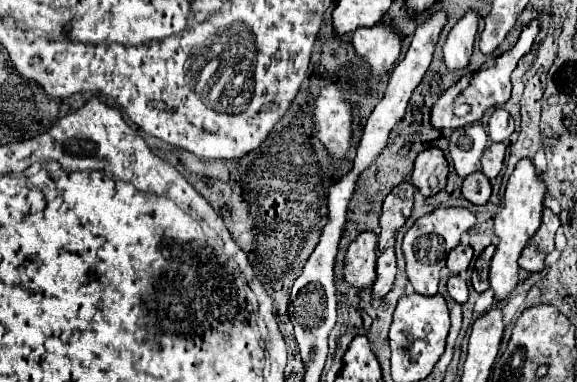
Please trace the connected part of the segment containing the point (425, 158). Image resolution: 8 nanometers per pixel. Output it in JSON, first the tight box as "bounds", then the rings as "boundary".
{"bounds":[412,147,448,197],"boundary":[[[428,147],[416,157],[412,183],[424,193],[424,197],[430,197],[440,189],[444,189],[446,177],[448,177],[448,161],[442,149]]]}

